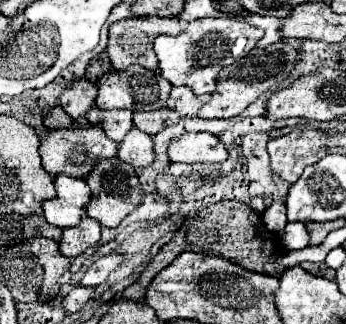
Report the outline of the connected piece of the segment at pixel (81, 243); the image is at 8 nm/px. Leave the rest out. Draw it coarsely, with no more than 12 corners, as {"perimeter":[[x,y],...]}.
{"perimeter":[[82,217],[78,227],[64,229],[58,241],[70,259],[98,245],[98,221]]}

